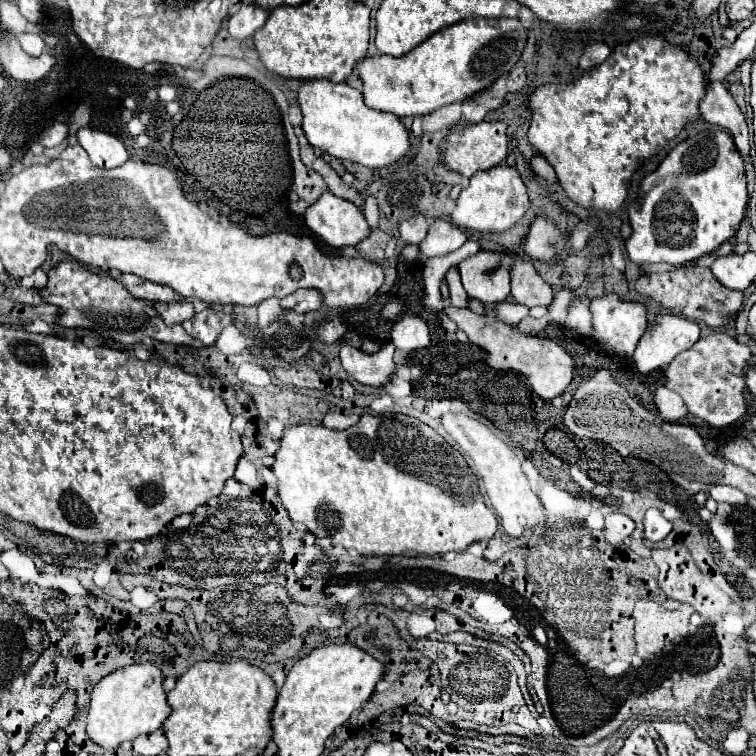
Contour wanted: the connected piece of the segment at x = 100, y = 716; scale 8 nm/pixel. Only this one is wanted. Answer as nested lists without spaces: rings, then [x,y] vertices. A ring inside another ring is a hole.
[[[151,662],[125,666],[103,680],[91,690],[91,702],[87,712],[87,736],[91,742],[105,750],[115,750],[119,744],[135,740],[141,734],[151,734],[169,716],[171,708],[163,692],[163,674]]]

